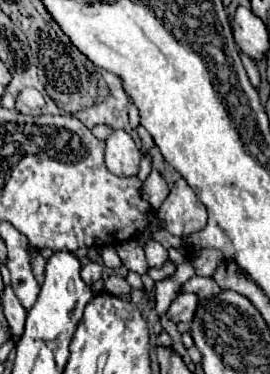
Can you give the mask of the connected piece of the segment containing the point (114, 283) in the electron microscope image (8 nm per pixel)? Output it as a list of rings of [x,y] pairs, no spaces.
[[[113,274],[113,276],[109,276],[109,278],[105,280],[105,290],[107,290],[109,294],[115,294],[115,296],[123,296],[123,294],[129,294],[131,286],[127,284],[127,280],[125,280],[125,278],[121,278],[121,276]]]

